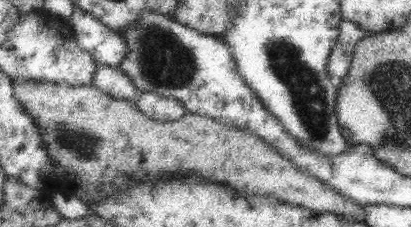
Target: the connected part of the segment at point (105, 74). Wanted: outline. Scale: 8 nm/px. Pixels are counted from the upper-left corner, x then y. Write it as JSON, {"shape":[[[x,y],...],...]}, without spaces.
{"shape":[[[98,65],[93,72],[92,85],[118,100],[138,99],[140,94],[130,77],[116,66]]]}

